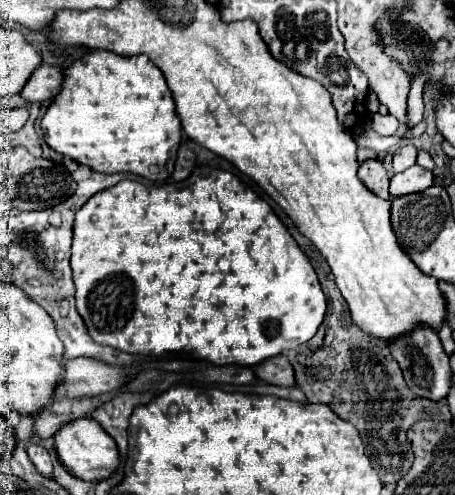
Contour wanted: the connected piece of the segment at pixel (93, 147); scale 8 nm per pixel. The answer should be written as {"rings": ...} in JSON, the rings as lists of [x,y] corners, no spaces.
{"rings":[[[93,50],[89,62],[75,62],[65,70],[65,82],[57,66],[41,64],[21,96],[29,102],[55,98],[41,120],[45,142],[77,164],[101,174],[129,172],[149,182],[165,182],[173,174],[183,130],[163,72],[145,54],[125,58]]]}

